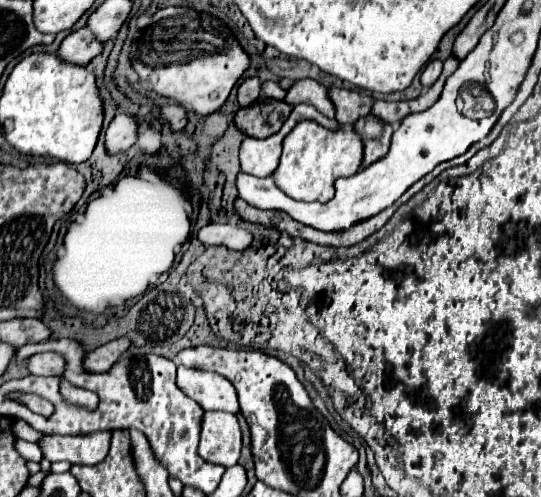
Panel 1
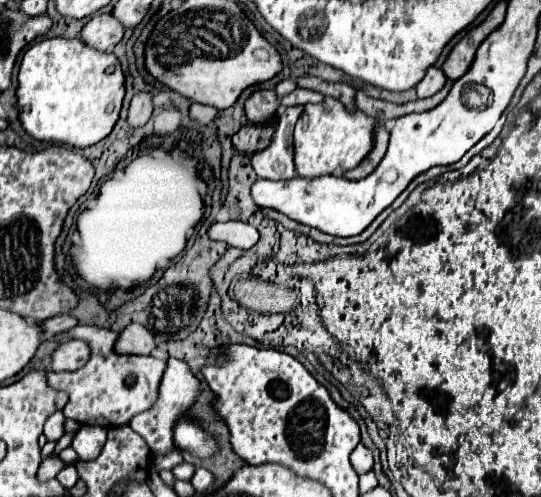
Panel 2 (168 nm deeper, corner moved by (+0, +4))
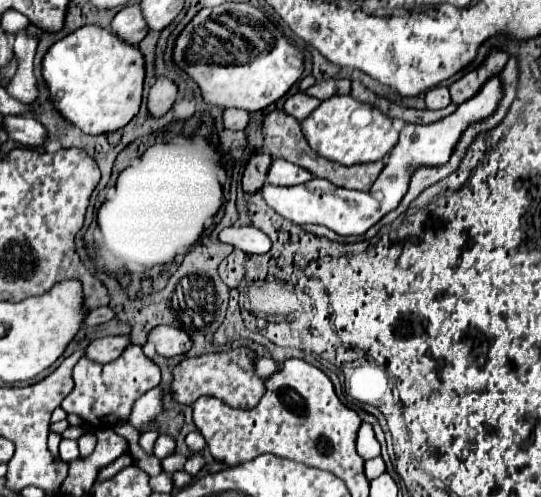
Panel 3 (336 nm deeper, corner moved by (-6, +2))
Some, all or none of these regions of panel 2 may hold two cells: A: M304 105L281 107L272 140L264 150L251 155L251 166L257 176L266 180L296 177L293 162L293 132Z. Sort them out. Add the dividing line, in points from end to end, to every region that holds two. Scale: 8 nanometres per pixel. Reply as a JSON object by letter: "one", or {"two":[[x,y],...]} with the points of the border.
{"A":"one"}

